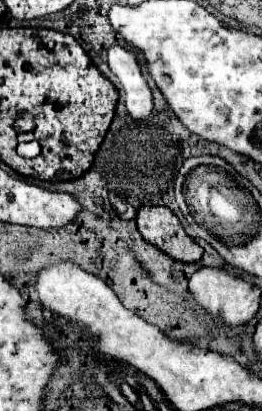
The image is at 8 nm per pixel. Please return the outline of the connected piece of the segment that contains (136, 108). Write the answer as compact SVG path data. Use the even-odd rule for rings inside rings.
M112 45L108 49L108 65L112 73L120 79L126 91L126 109L134 119L148 117L152 111L152 91L144 79L134 51L122 45Z

